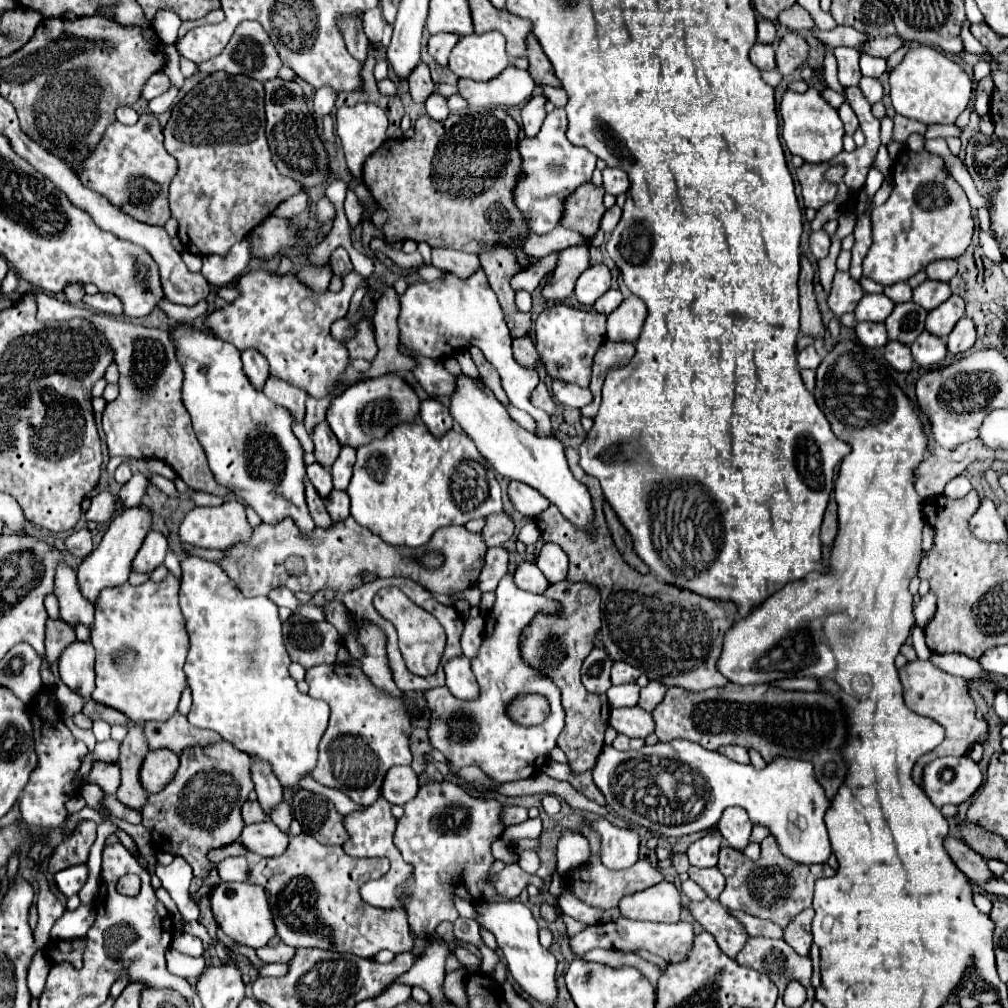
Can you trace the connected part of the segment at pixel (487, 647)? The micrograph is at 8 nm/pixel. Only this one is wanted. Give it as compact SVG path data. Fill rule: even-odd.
M504 575L498 589L496 589L496 603L486 613L486 625L484 625L484 641L480 645L478 655L472 661L474 675L480 685L480 695L474 701L458 701L452 697L452 693L446 687L428 689L424 693L426 705L430 709L430 727L428 737L434 749L444 753L444 757L450 761L450 771L456 773L460 767L466 765L478 765L490 779L490 785L482 785L478 781L464 781L464 787L472 795L486 795L494 791L496 785L528 779L542 771L544 763L550 759L550 751L556 747L556 739L564 727L564 709L560 703L560 691L554 685L552 679L544 677L530 665L522 661L518 637L522 629L534 619L536 613L554 613L558 611L558 603L526 593L518 589L512 581L512 575ZM528 693L538 693L548 699L550 713L544 719L542 725L526 727L520 723L514 723L506 709L508 705ZM530 767L530 769L526 769Z

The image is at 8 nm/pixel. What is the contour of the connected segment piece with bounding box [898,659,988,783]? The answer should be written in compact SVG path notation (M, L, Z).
M922 659L908 661L904 667L898 669L898 675L900 675L902 689L904 689L904 703L906 703L906 707L910 711L922 715L922 717L930 717L932 721L940 723L944 727L944 733L946 733L944 741L936 749L932 749L930 753L922 755L916 761L916 765L912 769L912 779L916 783L920 783L924 765L928 765L930 761L934 761L938 757L946 757L946 755L952 755L952 757L966 755L968 749L974 743L978 743L978 739L988 731L988 725L986 725L984 719L976 719L976 707L974 707L972 697L968 695L966 679L948 675L948 673L940 671L934 663L922 661Z

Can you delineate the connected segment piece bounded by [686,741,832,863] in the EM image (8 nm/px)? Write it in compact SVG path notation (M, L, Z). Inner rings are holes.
M698 743L686 745L688 765L706 779L712 789L704 799L704 809L696 815L696 831L714 827L724 809L742 807L748 811L752 823L766 825L772 835L778 839L778 847L784 855L800 863L826 863L832 849L824 825L824 813L830 801L824 795L824 789L814 777L814 767L808 761L794 759L774 759L766 769L756 771L752 765L740 765L726 759L722 753L706 751Z

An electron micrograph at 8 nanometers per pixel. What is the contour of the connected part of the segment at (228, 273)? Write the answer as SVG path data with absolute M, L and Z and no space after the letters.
M244 239L244 241L236 243L226 257L204 255L202 257L202 263L204 263L202 275L208 279L210 285L222 287L222 285L234 283L238 279L238 275L242 275L246 271L250 261L252 261L250 239Z

